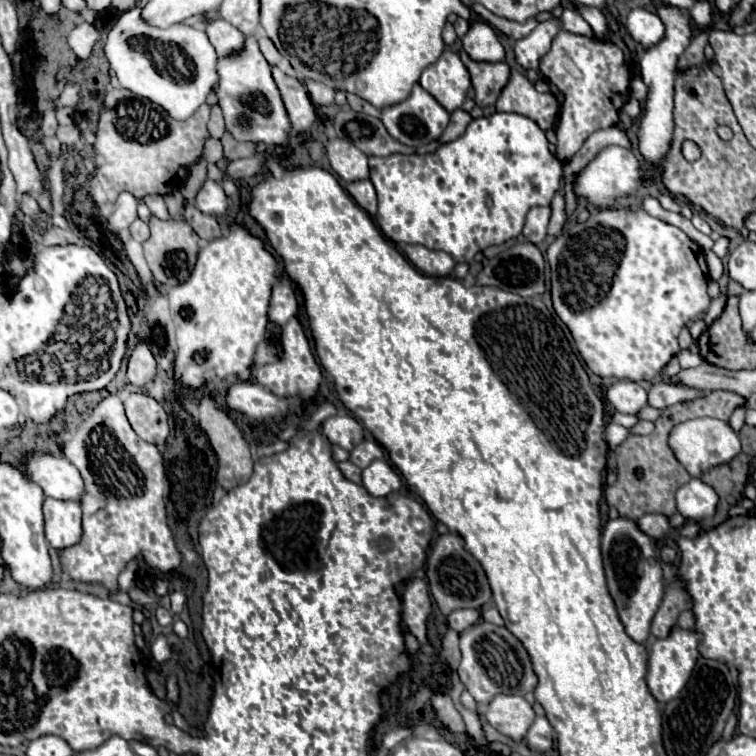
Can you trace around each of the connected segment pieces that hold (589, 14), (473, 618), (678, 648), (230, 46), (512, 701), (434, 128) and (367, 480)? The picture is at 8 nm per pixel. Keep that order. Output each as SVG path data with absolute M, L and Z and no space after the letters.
M576 7L580 11L580 15L590 23L590 27L594 29L596 35L604 37L606 35L606 29L608 29L608 21L606 21L606 15L594 7Z
M456 609L448 615L448 625L458 633L466 631L466 627L472 627L478 621L480 621L478 609Z
M674 625L666 639L656 639L652 643L646 683L648 683L648 689L656 697L658 703L668 703L686 687L690 673L700 657L700 651L698 651L700 641L702 641L702 633L698 633L696 629L680 629L678 625Z
M214 19L206 25L210 43L214 45L218 57L230 57L244 49L244 35L224 19Z
M496 695L484 713L484 719L490 721L494 729L514 741L522 741L526 737L534 717L530 703L520 695Z
M416 83L410 97L394 107L384 107L380 119L382 119L384 127L388 129L388 133L392 135L392 139L396 139L408 147L422 147L422 145L436 141L442 135L442 131L446 129L446 125L450 121L450 113L428 91L424 91L420 87L420 83Z
M384 459L372 461L362 471L362 483L370 491L370 495L374 495L374 497L384 497L392 491L398 491L402 485L394 467L390 467L390 463Z

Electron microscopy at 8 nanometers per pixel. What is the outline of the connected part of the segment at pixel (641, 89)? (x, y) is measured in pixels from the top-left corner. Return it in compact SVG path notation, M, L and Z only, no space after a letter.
M636 76L631 80L629 91L630 96L634 97L640 102L643 102L646 99L648 92L646 85L639 76Z

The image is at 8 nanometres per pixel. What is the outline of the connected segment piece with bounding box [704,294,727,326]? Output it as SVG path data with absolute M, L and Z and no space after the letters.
M721 294L718 298L712 298L709 310L704 317L707 326L712 324L720 316L724 309L726 299L726 294Z

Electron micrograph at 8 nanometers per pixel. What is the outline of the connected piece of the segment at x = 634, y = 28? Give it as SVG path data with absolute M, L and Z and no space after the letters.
M632 9L626 19L626 29L634 37L634 41L638 41L646 49L662 41L666 33L662 19L646 9Z

